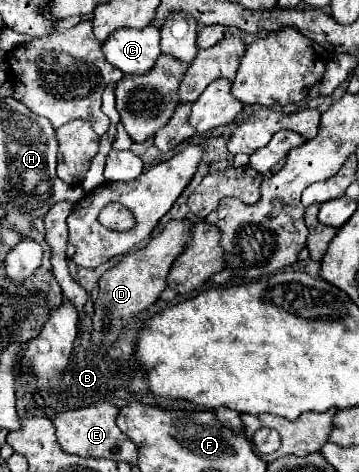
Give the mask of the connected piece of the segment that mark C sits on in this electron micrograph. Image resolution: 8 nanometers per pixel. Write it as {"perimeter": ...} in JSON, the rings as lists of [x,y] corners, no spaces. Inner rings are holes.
{"perimeter":[[[119,28],[101,46],[105,60],[125,74],[145,74],[161,54],[159,28]]]}

